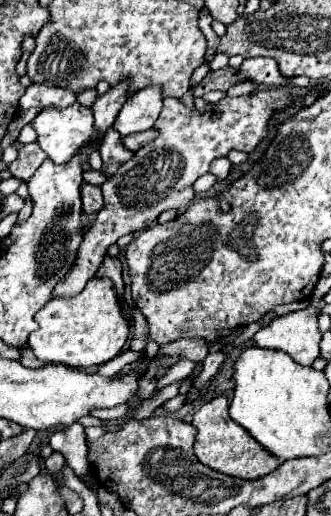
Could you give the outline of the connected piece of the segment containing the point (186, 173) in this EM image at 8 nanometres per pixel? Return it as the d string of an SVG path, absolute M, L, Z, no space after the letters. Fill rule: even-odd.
M264 87L246 97L224 97L218 103L208 103L208 107L200 111L184 107L178 99L164 99L162 113L154 123L160 131L158 139L138 149L136 155L102 185L104 207L98 211L92 227L84 233L76 263L72 265L72 271L56 283L52 299L66 299L80 293L88 279L96 275L106 249L122 235L146 229L166 209L186 207L194 199L192 183L208 173L210 161L216 157L226 157L230 149L250 153L264 139L268 119L274 109L288 107L290 101L290 93L282 87ZM214 109L222 113L220 119L212 119ZM122 197L126 197L126 203Z

